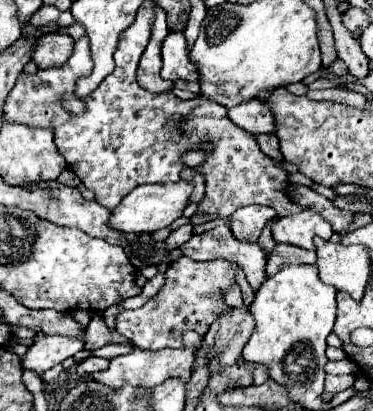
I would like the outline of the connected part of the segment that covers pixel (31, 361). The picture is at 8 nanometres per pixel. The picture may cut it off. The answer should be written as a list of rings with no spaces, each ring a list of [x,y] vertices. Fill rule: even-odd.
[[[40,336],[24,354],[22,368],[42,376],[46,370],[74,356],[82,348],[84,344],[80,340],[70,340],[64,336]]]

